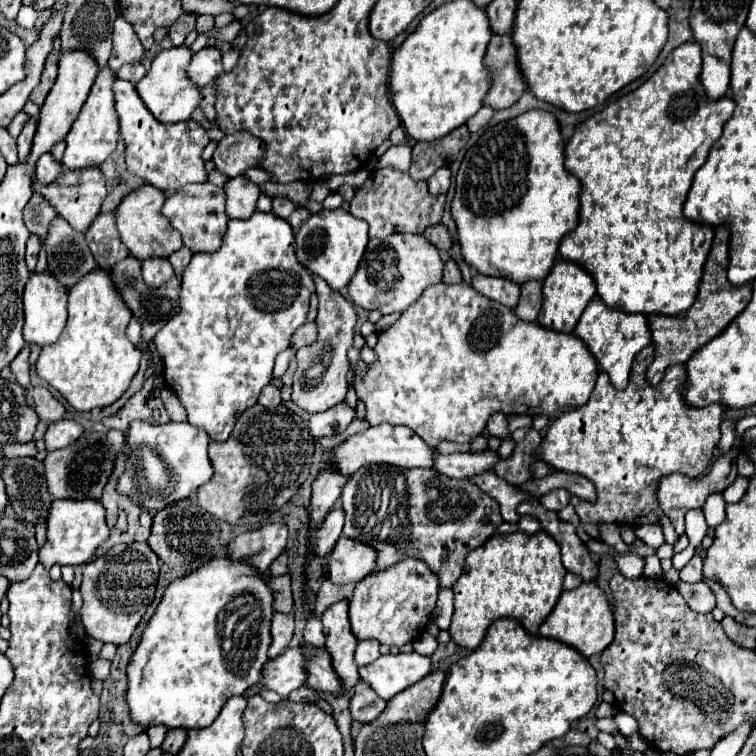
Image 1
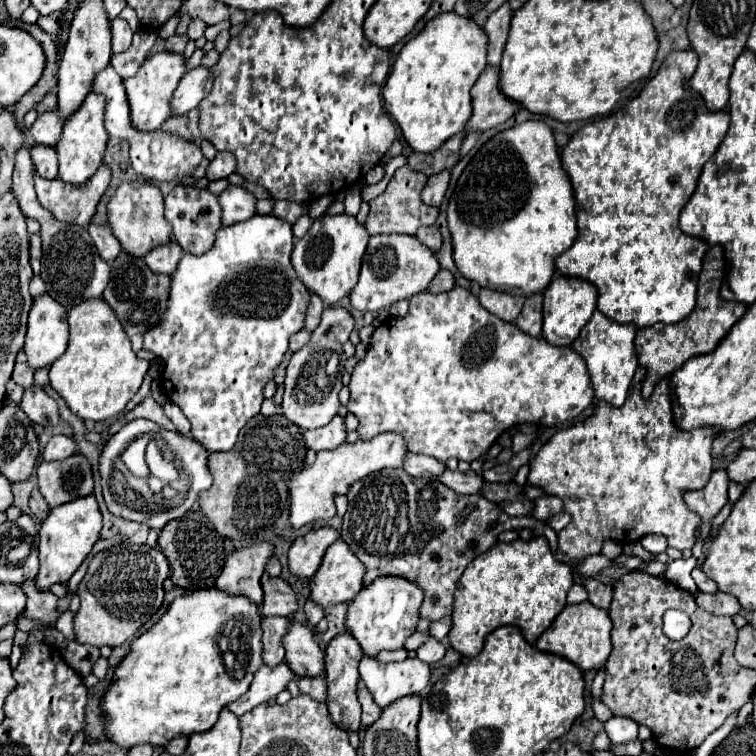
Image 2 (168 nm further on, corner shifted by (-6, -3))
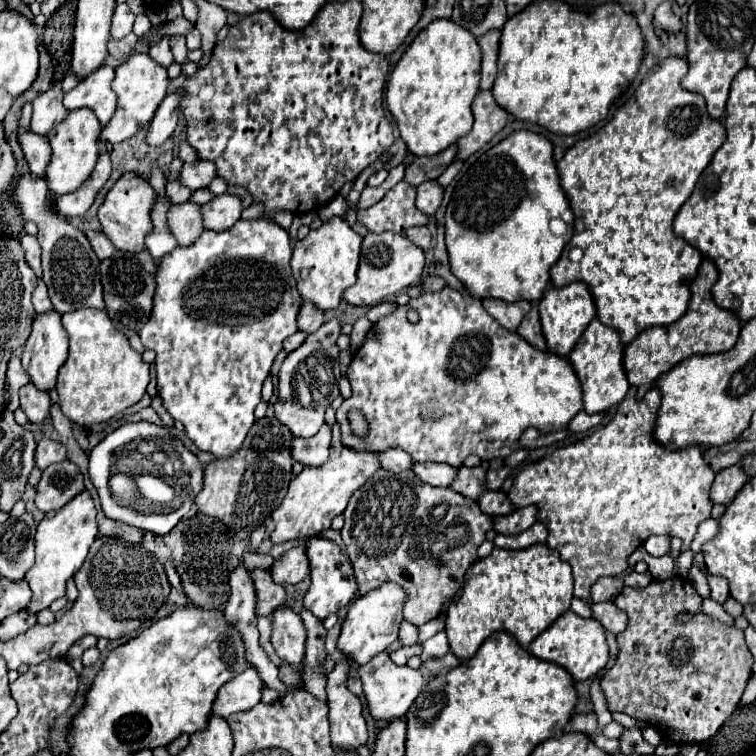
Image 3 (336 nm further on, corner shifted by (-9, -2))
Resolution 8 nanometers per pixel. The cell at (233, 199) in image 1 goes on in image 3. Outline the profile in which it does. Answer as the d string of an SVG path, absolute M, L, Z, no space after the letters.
M229 193L213 197L209 203L201 205L201 215L203 215L203 227L211 231L223 231L235 225L241 217L241 199Z

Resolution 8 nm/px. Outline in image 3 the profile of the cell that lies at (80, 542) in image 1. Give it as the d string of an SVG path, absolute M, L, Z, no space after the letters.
M81 491L75 499L71 499L59 511L51 511L43 517L35 533L35 563L25 573L25 581L29 583L33 597L25 607L27 613L37 613L39 609L47 609L55 599L65 595L65 583L75 575L75 571L83 565L85 555L91 543L97 537L97 519L95 519L95 503L87 491Z

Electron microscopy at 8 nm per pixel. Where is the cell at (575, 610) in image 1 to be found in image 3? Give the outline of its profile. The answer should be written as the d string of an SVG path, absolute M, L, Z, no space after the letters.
M573 611L561 615L561 619L557 619L551 627L547 627L547 631L537 635L537 639L533 639L533 643L529 645L529 653L533 653L543 661L561 665L563 669L569 671L569 675L575 681L585 681L595 677L609 661L609 647L601 623L597 623L597 619L583 619Z

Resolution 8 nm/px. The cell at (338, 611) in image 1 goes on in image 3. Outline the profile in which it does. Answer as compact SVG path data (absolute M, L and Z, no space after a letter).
M349 659L339 661L333 673L327 675L331 741L337 751L357 751L367 743L367 725L363 719L361 701L345 685L349 665Z

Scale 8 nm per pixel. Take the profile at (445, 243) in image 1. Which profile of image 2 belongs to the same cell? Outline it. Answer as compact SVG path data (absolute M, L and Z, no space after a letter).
M436 226L420 228L420 230L416 232L416 238L418 238L424 246L428 246L430 250L434 250L434 252L442 248L442 234L438 232L438 228L436 228Z

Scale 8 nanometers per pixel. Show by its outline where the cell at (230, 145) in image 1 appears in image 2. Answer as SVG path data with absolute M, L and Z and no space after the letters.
M226 150L226 152L216 154L216 158L208 166L206 176L210 180L218 180L218 178L228 178L234 172L236 172L236 156Z

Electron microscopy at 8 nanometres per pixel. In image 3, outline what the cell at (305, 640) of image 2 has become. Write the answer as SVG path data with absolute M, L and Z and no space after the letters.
M279 607L271 615L273 629L271 629L271 643L277 651L277 655L285 661L297 667L301 659L305 657L305 627L297 613L293 613L287 607Z

